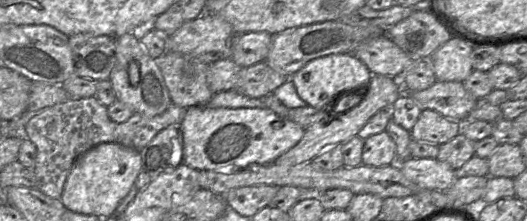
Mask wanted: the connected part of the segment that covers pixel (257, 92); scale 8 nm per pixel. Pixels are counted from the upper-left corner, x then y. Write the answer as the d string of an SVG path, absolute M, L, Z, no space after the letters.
M259 62L240 69L236 87L232 90L252 98L266 98L288 79L290 78L278 73L266 62Z

